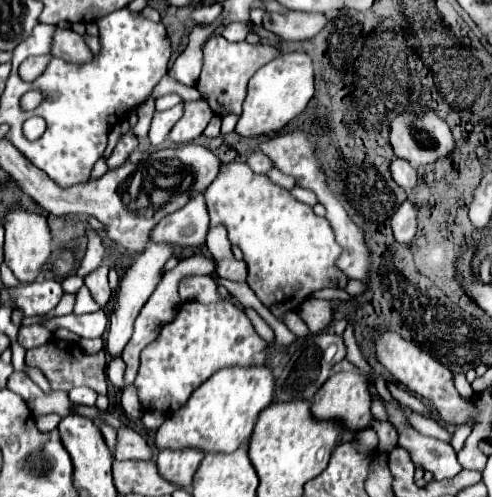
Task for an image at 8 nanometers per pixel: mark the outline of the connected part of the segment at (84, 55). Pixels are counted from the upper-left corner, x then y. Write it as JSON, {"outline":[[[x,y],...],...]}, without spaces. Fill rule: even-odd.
{"outline":[[[55,29],[53,43],[51,43],[51,55],[61,57],[69,63],[83,63],[85,59],[93,59],[93,53],[85,45],[83,37],[71,29]]]}

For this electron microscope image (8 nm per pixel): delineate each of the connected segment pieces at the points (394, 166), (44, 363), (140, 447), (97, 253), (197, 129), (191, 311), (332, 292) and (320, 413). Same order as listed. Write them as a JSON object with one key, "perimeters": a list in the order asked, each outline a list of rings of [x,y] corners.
{"perimeters":[[[[405,159],[391,161],[391,175],[393,175],[393,181],[401,185],[407,193],[411,193],[417,187],[417,171]]],[[[51,339],[51,343],[45,343],[43,347],[35,347],[27,351],[25,363],[31,367],[37,367],[43,371],[43,375],[49,379],[51,387],[55,391],[71,391],[73,387],[91,387],[99,395],[107,393],[107,359],[105,351],[99,351],[97,355],[87,355],[75,341],[63,341],[63,339]]],[[[129,427],[121,429],[121,431],[117,431],[117,437],[119,437],[117,453],[115,453],[117,461],[127,461],[127,459],[151,461],[153,459],[153,447],[149,447],[149,443],[133,429],[129,429]]],[[[87,229],[87,235],[89,235],[89,247],[87,247],[87,253],[85,253],[81,267],[77,271],[79,277],[85,277],[93,269],[97,269],[103,263],[103,255],[105,255],[105,247],[101,243],[101,237],[93,229]]],[[[205,99],[185,103],[185,113],[175,123],[175,127],[169,131],[167,139],[173,143],[189,143],[203,133],[203,129],[211,121],[211,117],[213,117],[213,111]]],[[[217,301],[209,305],[181,305],[177,317],[167,327],[163,327],[163,333],[159,333],[159,339],[141,351],[141,367],[135,379],[139,401],[145,409],[157,409],[163,413],[171,413],[179,409],[183,403],[187,403],[189,395],[203,381],[207,381],[215,371],[223,367],[231,367],[231,365],[253,363],[255,355],[265,351],[265,347],[267,343],[255,333],[247,315],[235,305],[227,301]]],[[[325,288],[315,291],[309,298],[346,301],[353,298],[353,296],[340,289]]],[[[331,375],[313,397],[317,419],[343,419],[349,429],[363,429],[371,423],[371,393],[363,375]]]]}

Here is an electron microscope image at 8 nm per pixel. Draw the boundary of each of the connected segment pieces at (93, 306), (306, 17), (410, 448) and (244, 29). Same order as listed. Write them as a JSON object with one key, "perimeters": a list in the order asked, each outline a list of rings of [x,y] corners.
{"perimeters":[[[[85,287],[77,291],[77,301],[75,301],[75,313],[93,313],[100,310],[100,306],[94,301],[91,294]]],[[[289,11],[287,15],[265,13],[263,27],[283,37],[285,41],[305,41],[319,35],[327,25],[327,17],[319,13],[299,13]]],[[[385,403],[385,407],[389,413],[389,421],[399,433],[399,447],[403,447],[411,455],[413,463],[421,465],[425,471],[431,471],[437,481],[455,477],[463,469],[457,461],[455,449],[449,443],[421,435],[405,423],[403,413],[399,413],[393,405]]],[[[229,23],[227,27],[221,29],[221,35],[227,39],[227,41],[245,41],[245,37],[249,35],[249,27],[245,23]]]]}

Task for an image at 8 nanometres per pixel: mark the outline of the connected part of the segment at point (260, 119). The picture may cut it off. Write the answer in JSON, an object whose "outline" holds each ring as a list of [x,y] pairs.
{"outline":[[[305,51],[283,53],[265,67],[261,67],[249,81],[247,99],[243,103],[243,113],[235,131],[245,137],[255,137],[263,133],[273,133],[285,127],[293,117],[297,117],[311,101],[313,89],[313,61]]]}

